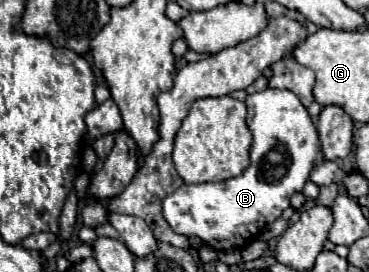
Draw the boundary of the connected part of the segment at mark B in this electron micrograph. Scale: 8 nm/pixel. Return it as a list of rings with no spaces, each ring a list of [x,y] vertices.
[[[268,87],[248,95],[246,107],[246,125],[254,139],[250,165],[244,173],[220,183],[184,183],[162,201],[162,215],[174,233],[200,237],[216,251],[242,249],[244,243],[250,243],[266,225],[274,223],[282,211],[290,207],[290,197],[304,189],[314,157],[320,151],[316,127],[294,93]]]

